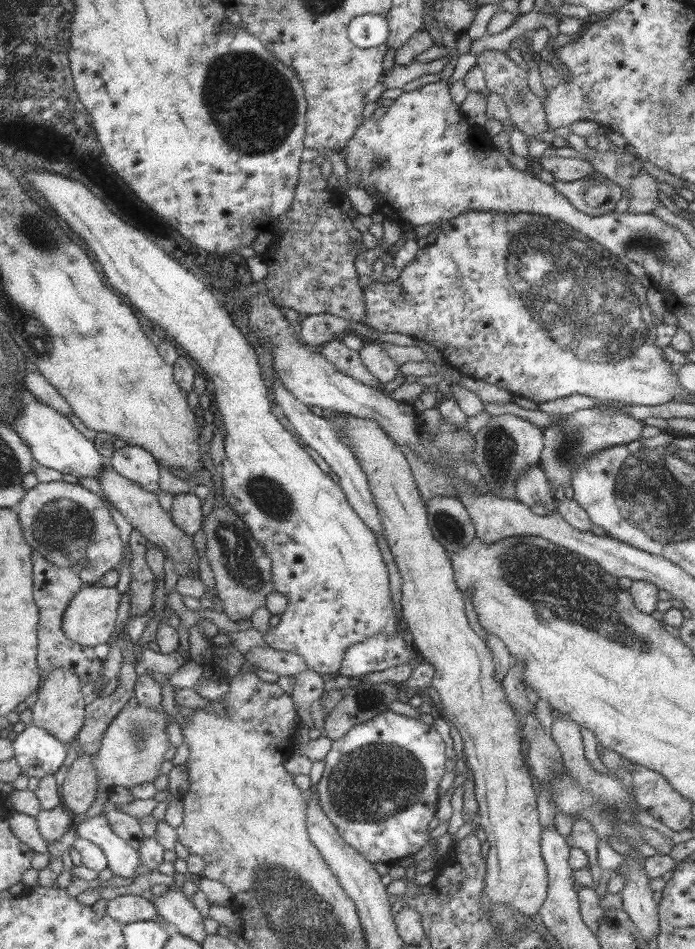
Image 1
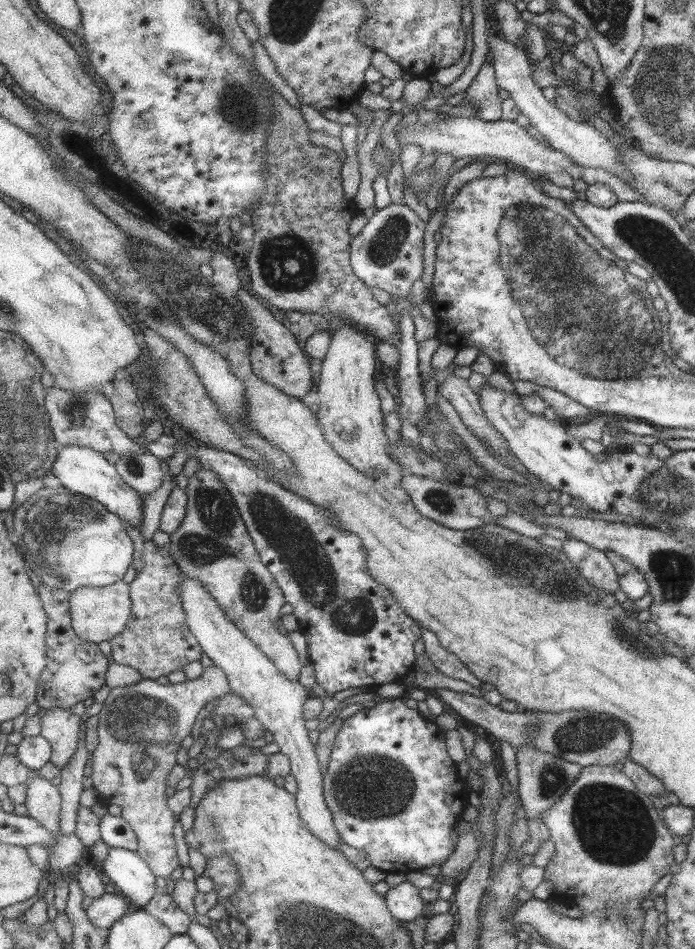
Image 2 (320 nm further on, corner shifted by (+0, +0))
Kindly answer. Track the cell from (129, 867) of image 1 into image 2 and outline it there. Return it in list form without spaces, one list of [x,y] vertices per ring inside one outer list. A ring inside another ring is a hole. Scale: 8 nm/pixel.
[[[110,847],[100,869],[118,886],[133,908],[145,909],[160,893],[157,875],[138,852]]]

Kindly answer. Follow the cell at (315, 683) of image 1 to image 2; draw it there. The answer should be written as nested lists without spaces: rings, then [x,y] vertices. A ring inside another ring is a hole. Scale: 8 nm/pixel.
[[[200,468],[188,478],[186,491],[190,500],[187,516],[180,528],[170,535],[168,551],[186,576],[196,578],[203,584],[203,588],[219,603],[221,610],[225,611],[229,621],[235,623],[241,632],[249,636],[249,639],[257,644],[257,647],[269,657],[288,680],[298,681],[303,664],[299,662],[299,654],[293,642],[277,628],[277,622],[281,621],[281,608],[287,603],[284,591],[277,582],[276,576],[262,560],[233,497],[221,482],[219,475],[204,468]]]

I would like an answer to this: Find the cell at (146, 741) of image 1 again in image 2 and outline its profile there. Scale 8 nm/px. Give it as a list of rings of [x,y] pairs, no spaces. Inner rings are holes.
[[[215,664],[204,669],[203,674],[195,680],[186,680],[181,684],[168,684],[163,686],[157,680],[143,679],[133,686],[118,687],[110,690],[110,695],[103,703],[98,714],[100,718],[99,746],[92,753],[90,777],[93,787],[99,794],[99,801],[104,805],[116,804],[122,808],[121,815],[129,821],[137,833],[140,847],[138,853],[153,869],[157,876],[166,879],[163,892],[173,894],[175,882],[171,880],[171,874],[181,866],[177,844],[173,836],[173,828],[178,823],[175,812],[169,808],[167,797],[168,778],[177,765],[177,752],[181,748],[181,742],[191,736],[193,726],[197,722],[199,712],[207,706],[207,702],[220,699],[225,694],[233,693],[227,675]]]

